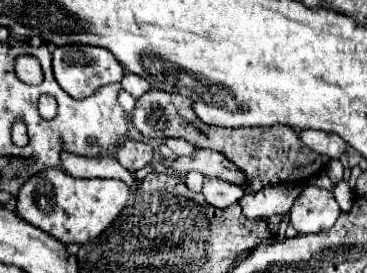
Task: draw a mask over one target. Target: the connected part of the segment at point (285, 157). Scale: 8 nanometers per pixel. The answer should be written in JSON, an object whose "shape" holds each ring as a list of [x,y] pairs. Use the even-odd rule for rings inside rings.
{"shape":[[[149,90],[147,94],[143,94],[137,100],[137,106],[135,106],[131,118],[133,118],[135,128],[145,138],[183,138],[183,140],[191,142],[195,148],[211,148],[211,150],[223,154],[227,160],[237,164],[237,168],[241,168],[241,172],[245,172],[245,182],[247,184],[241,184],[245,194],[253,194],[263,186],[279,184],[279,182],[281,184],[307,184],[329,162],[327,156],[317,154],[311,148],[307,148],[305,144],[301,144],[297,132],[291,130],[291,128],[285,128],[285,126],[273,126],[273,128],[221,128],[221,126],[205,124],[195,116],[193,104],[183,94],[169,94],[169,92],[161,92],[161,90]]]}

